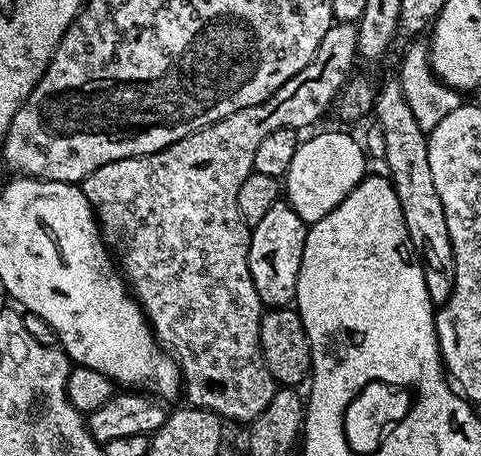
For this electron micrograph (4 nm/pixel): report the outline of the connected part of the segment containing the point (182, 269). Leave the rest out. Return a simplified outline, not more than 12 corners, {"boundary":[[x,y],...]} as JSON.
{"boundary":[[332,23],[265,102],[81,181],[190,407],[250,422],[259,345],[237,190],[352,75]]}

